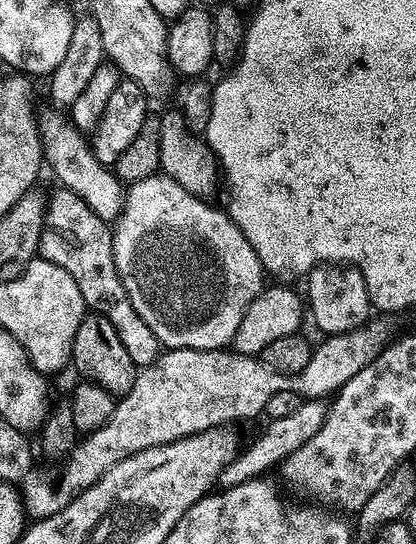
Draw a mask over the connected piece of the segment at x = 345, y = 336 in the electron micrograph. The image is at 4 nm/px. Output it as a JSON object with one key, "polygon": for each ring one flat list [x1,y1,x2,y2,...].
{"polygon":[[376,320,342,334,328,335,325,342,313,346,311,360,301,374,276,374,256,357,238,354,229,348,220,350,166,349,151,365,138,369,137,379,131,388,114,405,113,415,93,433,84,435,70,453,69,464,61,480,52,486,37,472,32,472,20,483,25,509,30,519,55,516,71,500,91,488,101,475,127,456,143,452,152,446,162,446,192,434,202,434,216,426,235,424,239,418,261,414,267,400,275,392,293,390,305,400,323,400,336,395,390,341,389,330]]}

